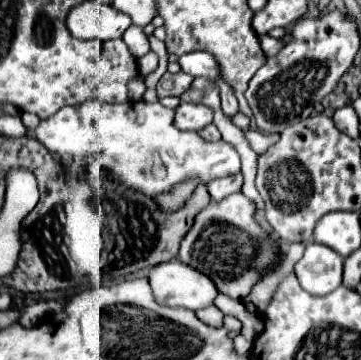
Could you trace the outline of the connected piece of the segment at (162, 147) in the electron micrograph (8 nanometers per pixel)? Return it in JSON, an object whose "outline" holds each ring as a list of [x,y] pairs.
{"outline":[[[89,99],[79,105],[63,107],[57,115],[43,119],[35,129],[35,137],[57,157],[83,157],[91,155],[99,161],[103,169],[123,187],[131,187],[147,197],[159,197],[163,193],[173,191],[179,183],[187,179],[197,179],[201,185],[209,183],[211,179],[223,179],[227,175],[241,173],[241,159],[239,153],[227,145],[223,139],[209,143],[201,139],[197,131],[181,131],[173,125],[173,111],[163,107],[161,103],[145,103],[145,101],[127,101],[127,103],[103,103],[99,99]]]}

